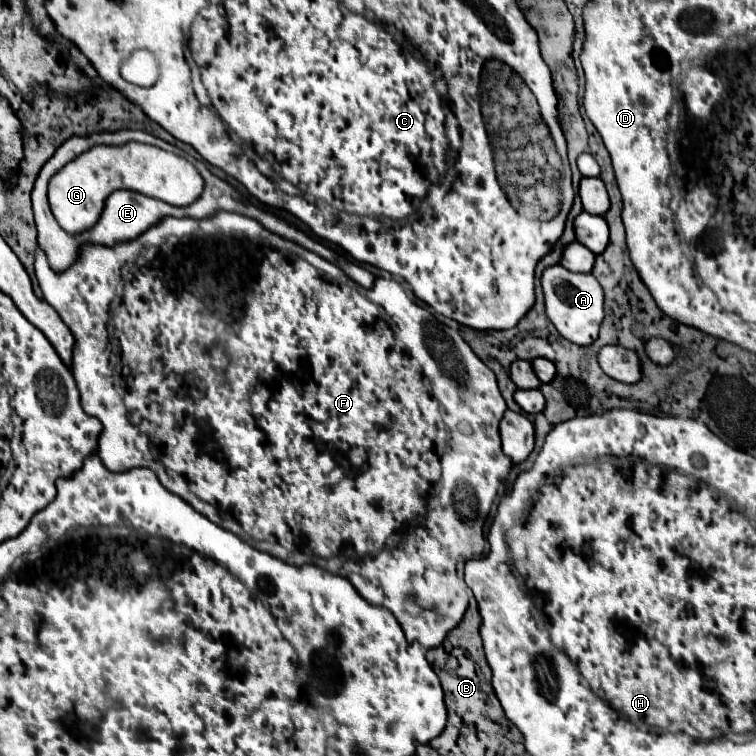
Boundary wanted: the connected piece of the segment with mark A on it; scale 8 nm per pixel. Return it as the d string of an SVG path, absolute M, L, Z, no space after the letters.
M554 265L544 271L542 289L546 299L546 315L564 339L576 345L590 345L598 339L600 323L604 319L604 289L594 275L572 273L562 265Z

